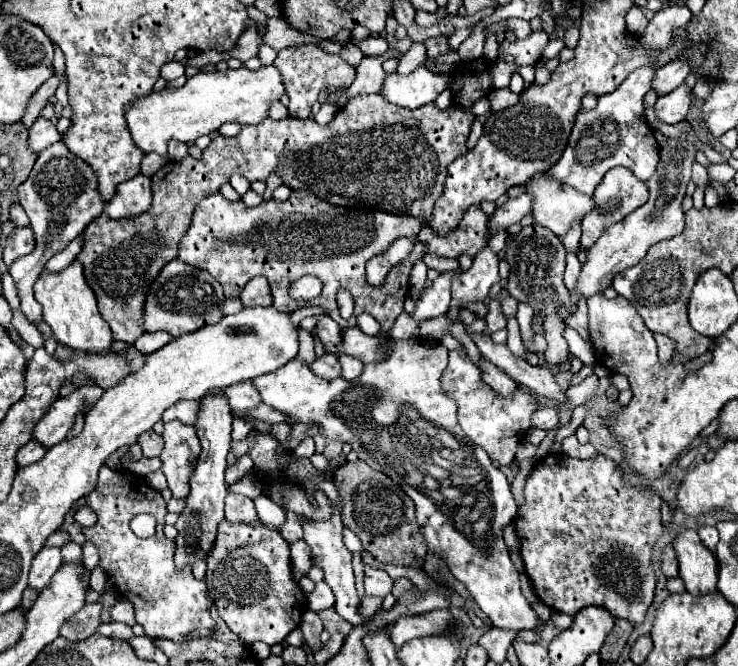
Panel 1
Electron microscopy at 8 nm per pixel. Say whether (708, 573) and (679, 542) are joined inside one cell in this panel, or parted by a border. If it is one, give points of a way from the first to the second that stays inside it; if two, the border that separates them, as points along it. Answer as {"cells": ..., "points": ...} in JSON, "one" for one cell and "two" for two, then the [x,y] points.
{"cells":"one","points":[[694,552]]}

